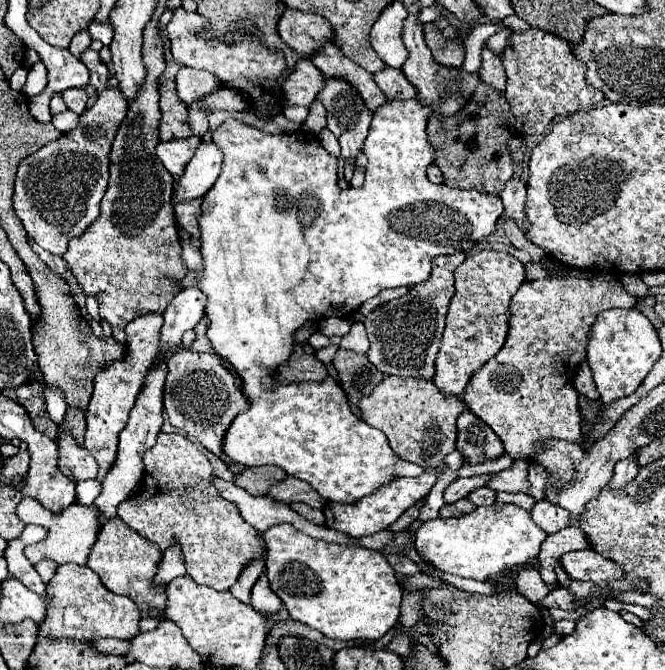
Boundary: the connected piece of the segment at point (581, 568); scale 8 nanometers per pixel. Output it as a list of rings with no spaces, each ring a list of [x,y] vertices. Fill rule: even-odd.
[[[590,547],[582,551],[570,551],[562,555],[560,561],[572,579],[592,581],[602,589],[608,589],[608,585],[616,579],[624,579],[624,571],[620,569],[620,565],[600,557],[600,553]]]

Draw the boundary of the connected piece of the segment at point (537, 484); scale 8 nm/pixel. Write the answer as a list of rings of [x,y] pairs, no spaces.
[[[530,465],[530,495],[534,499],[544,499],[544,489],[548,489],[548,469],[540,469],[540,465]]]

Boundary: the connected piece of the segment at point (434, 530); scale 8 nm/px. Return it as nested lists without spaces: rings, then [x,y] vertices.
[[[504,503],[476,507],[464,517],[436,518],[430,523],[422,523],[415,533],[415,546],[418,554],[440,571],[486,581],[490,575],[506,567],[538,559],[546,537],[548,535],[532,521],[530,511],[512,503]]]

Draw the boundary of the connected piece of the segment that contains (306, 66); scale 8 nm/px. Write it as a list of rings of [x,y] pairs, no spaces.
[[[300,59],[296,63],[296,69],[292,71],[292,77],[284,81],[282,91],[284,91],[284,103],[286,105],[306,105],[314,101],[314,97],[320,93],[324,87],[324,73],[312,65],[310,59]]]

